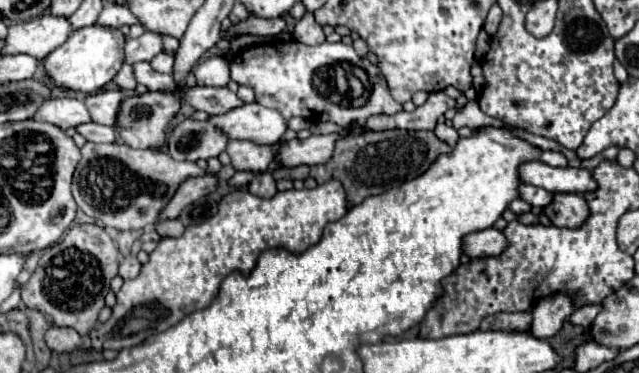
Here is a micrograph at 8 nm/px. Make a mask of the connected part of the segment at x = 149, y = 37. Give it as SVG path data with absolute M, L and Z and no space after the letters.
M145 31L137 39L127 39L127 45L125 45L127 63L151 61L161 51L163 51L163 39L159 33L151 33L151 31Z

